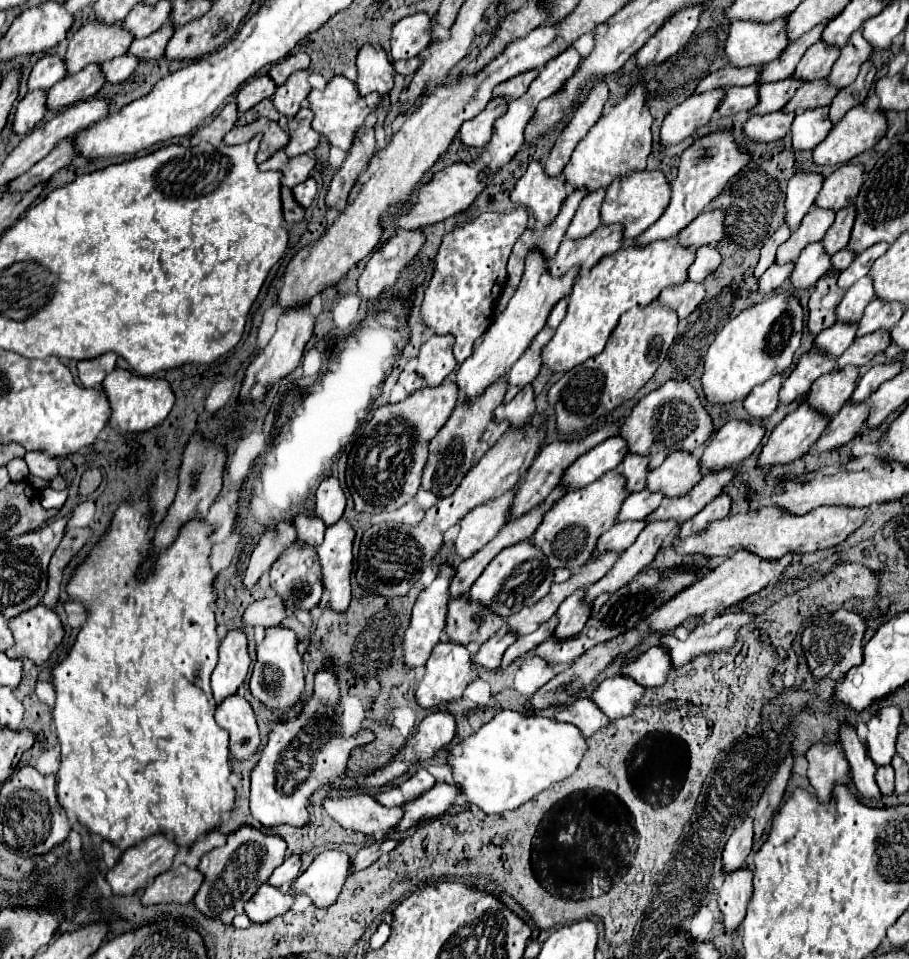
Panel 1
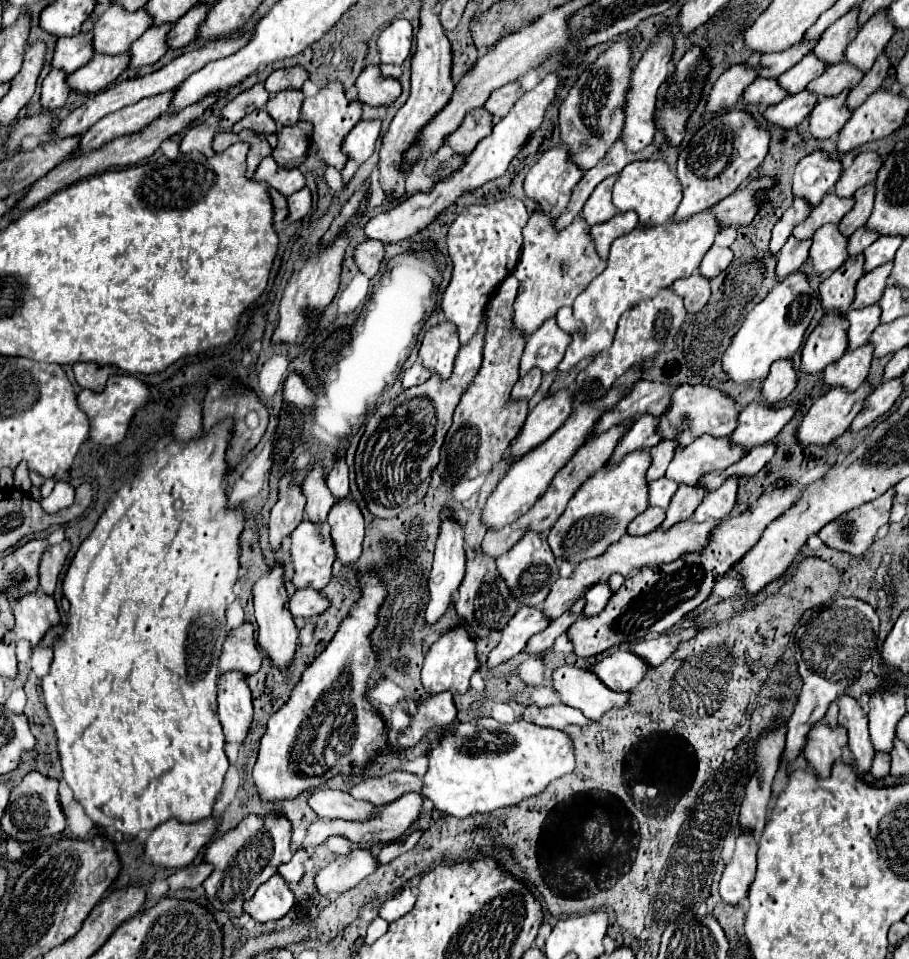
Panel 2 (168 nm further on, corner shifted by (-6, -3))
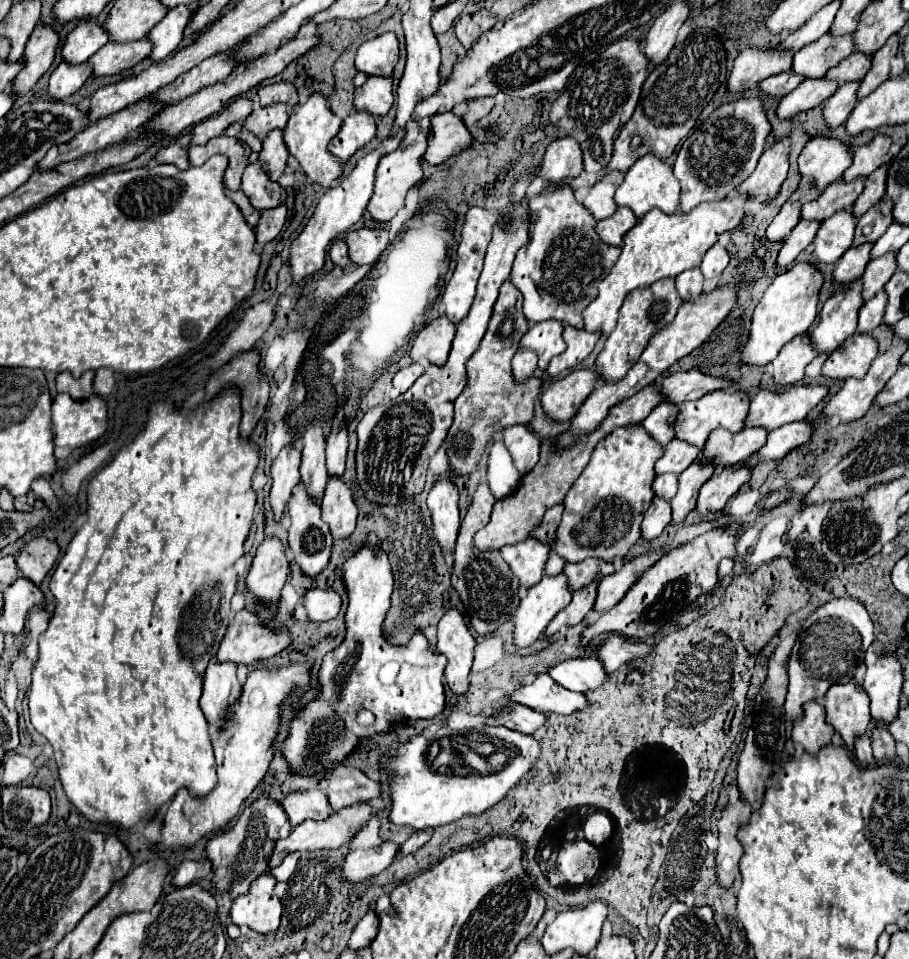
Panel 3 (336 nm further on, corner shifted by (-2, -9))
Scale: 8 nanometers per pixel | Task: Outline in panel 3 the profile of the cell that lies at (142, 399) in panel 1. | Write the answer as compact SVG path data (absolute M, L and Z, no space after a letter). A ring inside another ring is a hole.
M60 393L52 403L56 447L84 447L102 437L108 427L106 401L100 395L76 401Z

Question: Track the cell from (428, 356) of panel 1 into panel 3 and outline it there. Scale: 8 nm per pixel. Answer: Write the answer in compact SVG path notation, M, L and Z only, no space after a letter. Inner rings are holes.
M438 317L416 335L410 357L414 361L426 357L432 365L442 367L444 361L448 359L454 335L456 335L456 325L452 325L446 317Z

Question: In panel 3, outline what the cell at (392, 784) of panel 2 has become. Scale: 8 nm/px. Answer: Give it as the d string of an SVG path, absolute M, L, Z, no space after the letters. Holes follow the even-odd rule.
M348 765L334 767L320 781L322 787L324 783L326 783L326 793L334 811L350 807L360 801L370 801L380 797L380 783L366 777L360 769L354 769Z

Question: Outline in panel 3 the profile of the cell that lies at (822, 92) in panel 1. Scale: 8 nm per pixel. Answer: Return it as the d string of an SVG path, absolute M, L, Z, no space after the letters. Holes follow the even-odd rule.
M854 51L840 65L832 67L824 77L842 85L842 83L850 83L850 81L862 81L864 75L868 73L868 69L870 69L870 57Z

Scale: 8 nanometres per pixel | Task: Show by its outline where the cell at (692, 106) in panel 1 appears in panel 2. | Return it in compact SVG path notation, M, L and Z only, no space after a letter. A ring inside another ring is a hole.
M744 63L732 65L728 71L724 71L720 75L716 85L712 87L710 97L708 97L708 105L706 105L706 113L716 113L716 111L736 105L736 101L742 97L744 89L756 77L758 77L756 71L752 71L750 67L744 67Z

